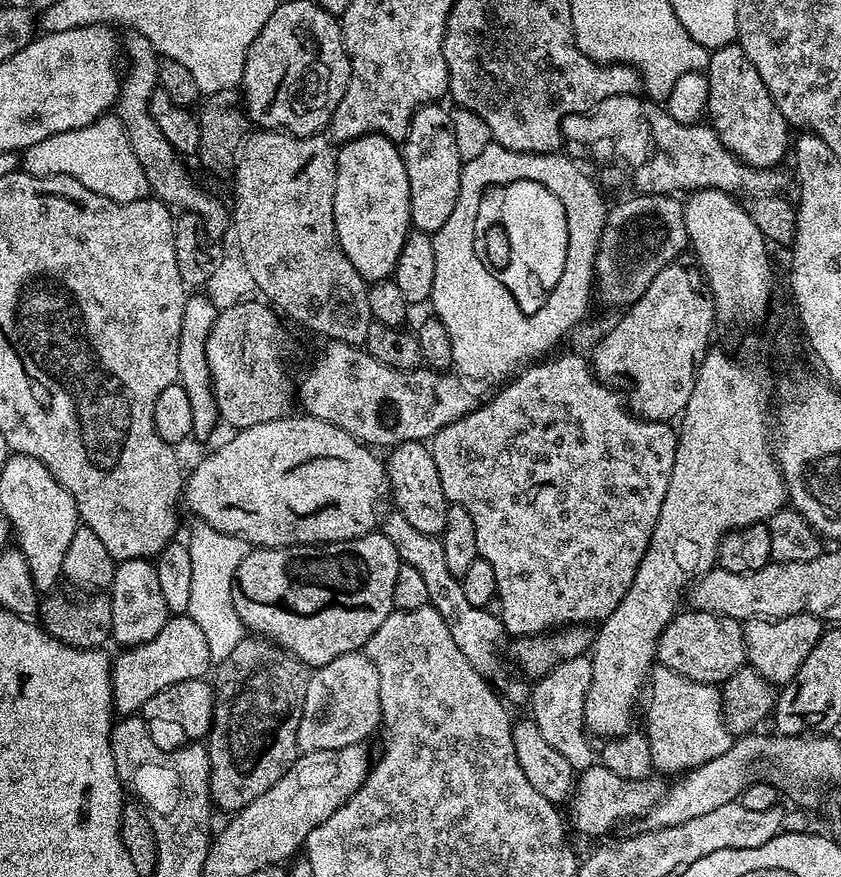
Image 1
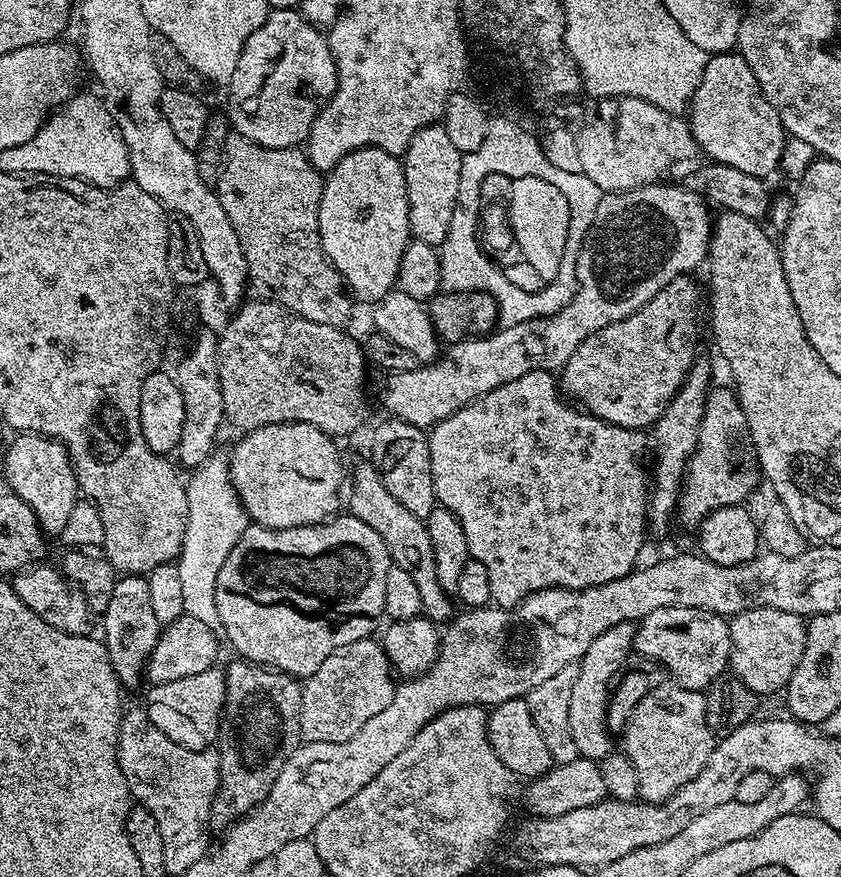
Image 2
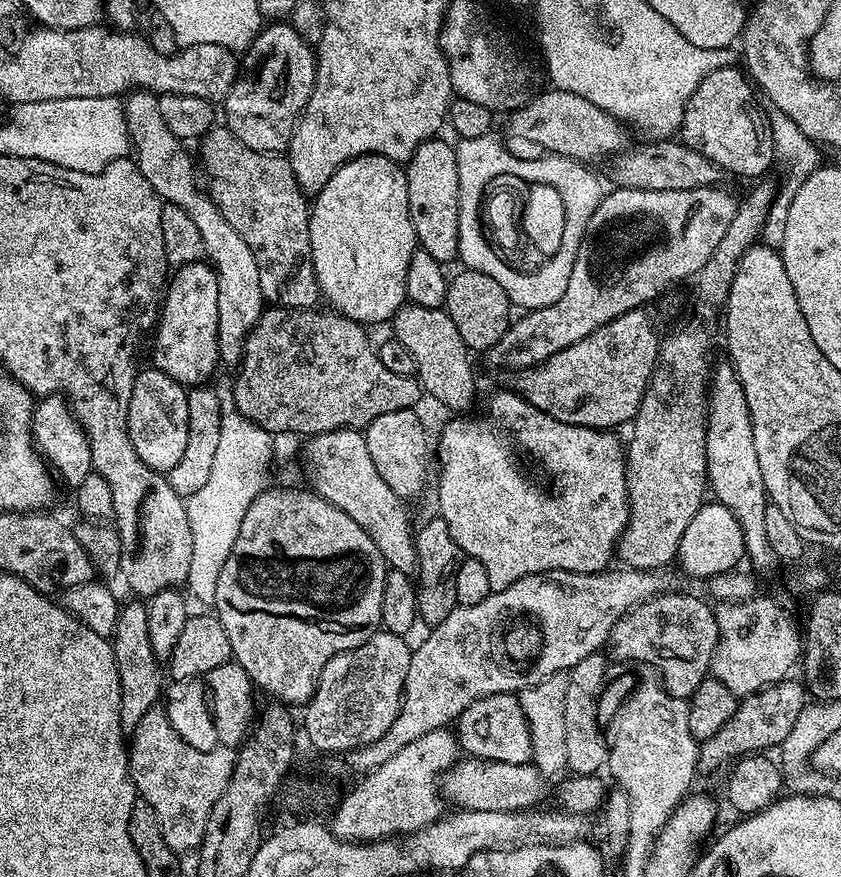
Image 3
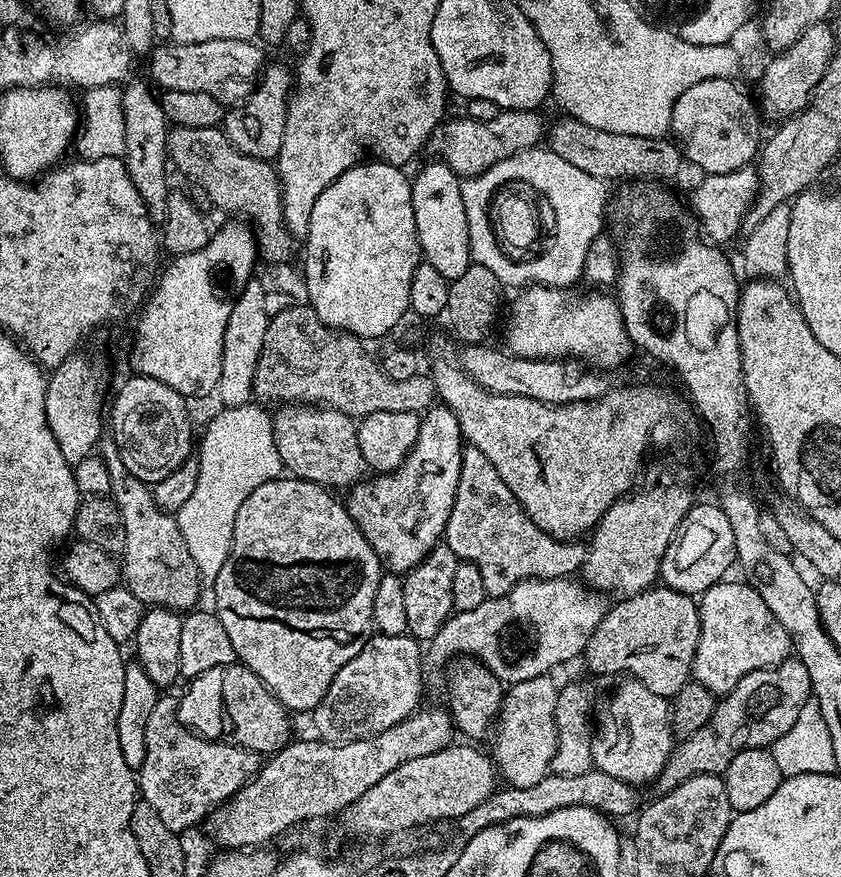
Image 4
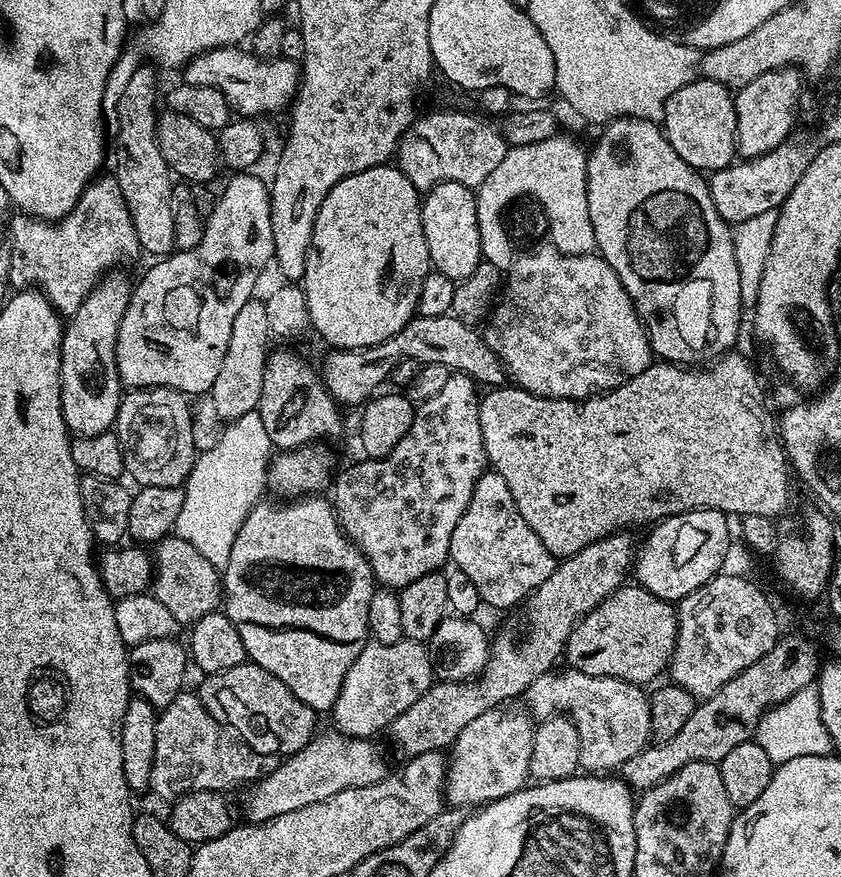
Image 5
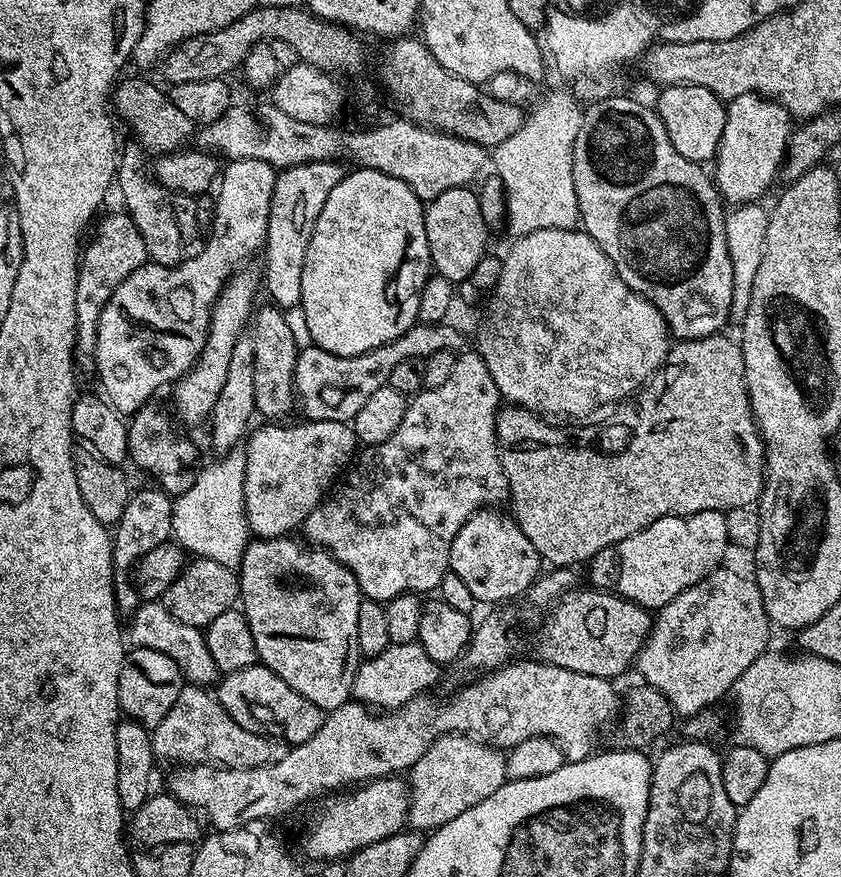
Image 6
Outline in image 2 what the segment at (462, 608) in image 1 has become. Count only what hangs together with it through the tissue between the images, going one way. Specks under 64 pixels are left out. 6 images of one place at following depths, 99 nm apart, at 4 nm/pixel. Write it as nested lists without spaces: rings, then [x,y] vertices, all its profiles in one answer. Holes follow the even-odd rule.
[[[370,462],[358,465],[353,472],[351,469],[350,488],[351,484],[352,493],[346,496],[347,511],[366,522],[370,530],[378,530],[382,542],[386,542],[392,563],[402,566],[402,570],[414,578],[418,595],[422,597],[423,615],[437,626],[447,625],[454,616],[454,600],[442,590],[442,586],[438,586],[438,574],[434,571],[434,546],[430,542],[427,523],[421,517],[410,514],[410,510],[406,510],[406,506],[402,506],[402,502],[398,502],[390,490],[386,490],[378,470]]]

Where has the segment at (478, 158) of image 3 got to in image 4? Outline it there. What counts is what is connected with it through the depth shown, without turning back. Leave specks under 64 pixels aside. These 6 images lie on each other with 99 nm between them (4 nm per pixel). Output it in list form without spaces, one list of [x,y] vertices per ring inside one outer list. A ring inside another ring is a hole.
[[[547,146],[527,148],[525,152],[514,154],[494,166],[490,166],[482,174],[467,177],[461,183],[462,202],[466,206],[466,222],[470,226],[470,250],[472,259],[477,264],[486,266],[500,280],[501,285],[508,284],[515,290],[525,286],[544,284],[547,288],[569,289],[572,283],[578,281],[584,274],[584,263],[588,247],[596,241],[597,236],[605,231],[604,207],[608,204],[608,192],[605,181],[586,174],[586,170],[578,170],[578,166],[570,166],[566,158],[554,154]],[[513,177],[531,181],[536,187],[543,189],[550,197],[551,207],[556,210],[555,243],[548,248],[547,255],[529,267],[516,267],[508,264],[507,260],[494,251],[492,234],[488,231],[488,222],[485,219],[485,208],[492,187],[504,183]]]

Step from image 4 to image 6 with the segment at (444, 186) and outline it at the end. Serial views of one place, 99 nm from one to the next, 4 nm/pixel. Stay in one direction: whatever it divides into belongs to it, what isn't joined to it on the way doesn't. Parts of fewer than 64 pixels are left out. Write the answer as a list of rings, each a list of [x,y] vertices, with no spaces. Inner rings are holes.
[[[471,187],[445,190],[438,198],[427,201],[424,210],[426,242],[430,246],[430,258],[435,275],[451,280],[458,286],[474,271],[474,266],[482,262],[489,251],[488,224],[484,221],[484,208]]]

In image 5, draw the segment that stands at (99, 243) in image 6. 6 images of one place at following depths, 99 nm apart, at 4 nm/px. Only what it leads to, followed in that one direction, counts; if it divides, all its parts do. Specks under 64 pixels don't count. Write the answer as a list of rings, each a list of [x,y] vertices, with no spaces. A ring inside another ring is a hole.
[[[120,270],[109,271],[65,323],[60,343],[60,397],[63,420],[77,437],[100,435],[116,423],[124,392],[116,370],[117,332],[133,287],[131,278]]]

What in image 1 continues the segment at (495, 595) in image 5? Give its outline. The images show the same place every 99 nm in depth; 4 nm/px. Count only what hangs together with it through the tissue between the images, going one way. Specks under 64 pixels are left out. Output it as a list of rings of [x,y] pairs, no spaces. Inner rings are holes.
[[[580,356],[548,359],[552,358],[544,358],[525,367],[519,375],[512,378],[517,380],[509,379],[509,384],[489,404],[488,401],[481,403],[470,414],[450,422],[450,426],[438,430],[438,434],[430,441],[434,466],[438,466],[438,478],[442,478],[442,490],[449,504],[462,506],[468,511],[470,518],[474,518],[478,557],[490,562],[494,570],[500,623],[503,624],[505,633],[512,638],[531,636],[553,626],[584,626],[589,623],[587,620],[603,622],[619,606],[630,590],[638,566],[650,546],[650,534],[654,534],[658,510],[662,510],[662,498],[666,498],[666,486],[670,486],[670,474],[674,470],[676,432],[671,423],[642,420],[633,414],[621,393],[597,380],[591,363],[585,357],[584,360]]]

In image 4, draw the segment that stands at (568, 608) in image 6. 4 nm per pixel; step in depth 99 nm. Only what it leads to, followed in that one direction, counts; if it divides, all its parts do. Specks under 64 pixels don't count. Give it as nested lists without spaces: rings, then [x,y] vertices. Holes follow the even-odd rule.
[[[653,586],[647,588],[644,592],[635,592],[633,596],[624,596],[623,598],[609,607],[608,613],[602,618],[602,622],[598,622],[598,626],[594,630],[594,634],[588,640],[588,645],[584,647],[582,660],[588,663],[588,668],[592,672],[597,672],[600,676],[616,676],[627,674],[631,679],[640,680],[642,686],[646,686],[646,690],[654,690],[654,694],[665,698],[674,698],[682,690],[682,686],[689,683],[692,676],[692,663],[694,662],[694,654],[698,650],[698,642],[700,641],[700,610],[697,601],[693,597],[688,596],[685,592],[679,592],[673,588],[665,588],[663,586]]]

